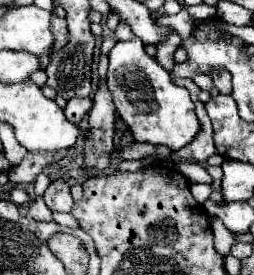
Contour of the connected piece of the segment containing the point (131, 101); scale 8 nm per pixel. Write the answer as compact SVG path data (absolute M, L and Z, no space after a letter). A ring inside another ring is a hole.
M140 39L118 41L110 51L108 67L108 87L120 117L130 127L132 135L140 143L166 145L172 151L188 145L200 131L198 117L194 113L194 103L188 89L174 85L170 73L144 51Z

